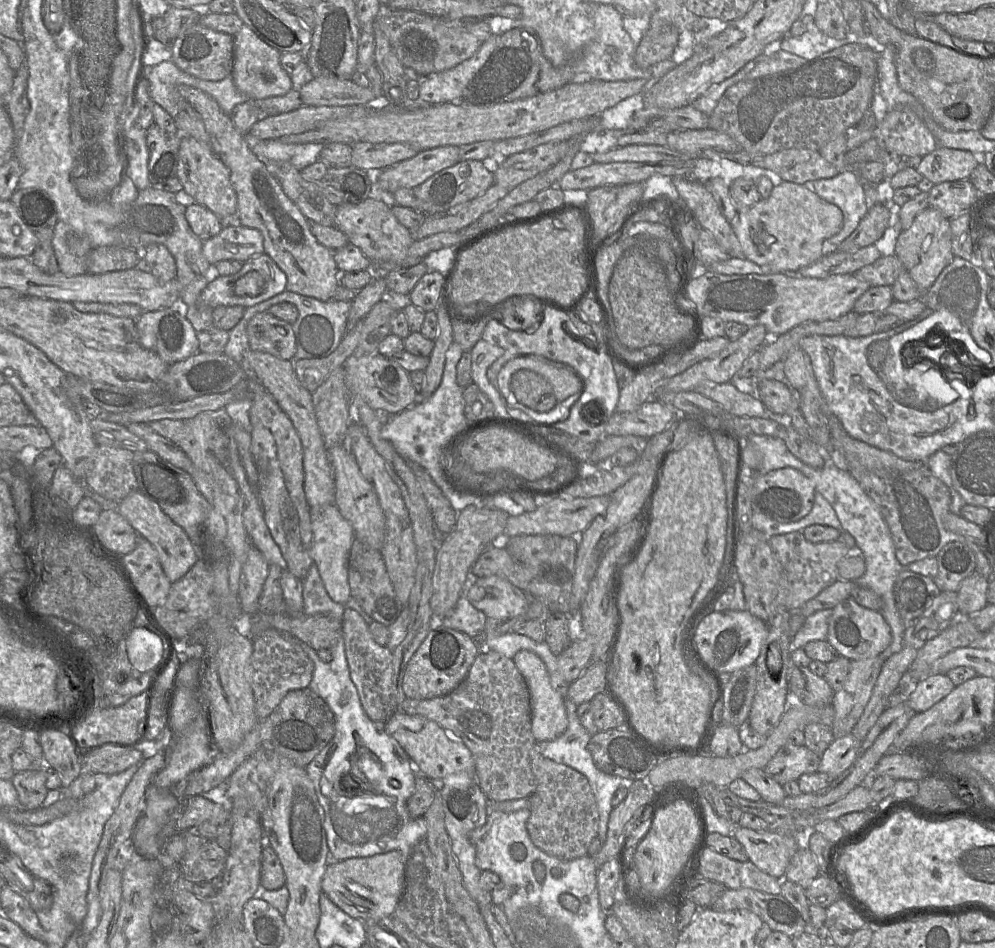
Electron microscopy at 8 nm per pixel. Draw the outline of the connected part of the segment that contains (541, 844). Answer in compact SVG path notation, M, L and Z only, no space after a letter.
M538 743L530 751L530 764L537 779L536 790L528 797L530 817L526 826L533 844L561 860L587 855L599 828L596 799L588 779L573 768L544 757Z

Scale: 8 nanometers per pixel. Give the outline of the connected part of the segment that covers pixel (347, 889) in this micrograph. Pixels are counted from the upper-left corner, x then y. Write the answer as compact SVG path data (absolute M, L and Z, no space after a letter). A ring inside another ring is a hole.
M396 850L370 857L350 858L329 864L321 890L342 911L361 921L379 921L394 914L405 889L406 858Z

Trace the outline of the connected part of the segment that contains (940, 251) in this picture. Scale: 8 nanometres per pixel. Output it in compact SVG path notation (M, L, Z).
M929 206L915 217L908 229L902 230L897 239L895 255L902 262L921 293L926 292L943 269L953 261L950 221L939 210Z

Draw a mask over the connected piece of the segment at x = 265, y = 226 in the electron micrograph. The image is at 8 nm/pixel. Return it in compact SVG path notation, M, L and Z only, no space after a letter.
M187 85L179 86L178 92L200 114L210 137L212 151L230 170L231 183L237 195L236 218L239 224L261 232L264 253L270 256L287 276L286 291L313 297L320 301L332 300L333 293L340 284L340 271L334 261L333 251L320 244L313 236L307 219L300 209L286 196L277 178L269 171L267 164L252 152L250 138L235 128L231 116L224 113L210 95Z

